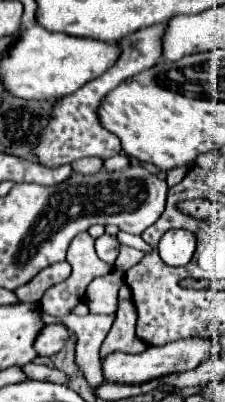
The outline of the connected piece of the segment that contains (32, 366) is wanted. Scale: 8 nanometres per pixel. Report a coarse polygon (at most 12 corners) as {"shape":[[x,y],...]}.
{"shape":[[28,363],[28,379],[66,383],[68,375],[56,367]]}

